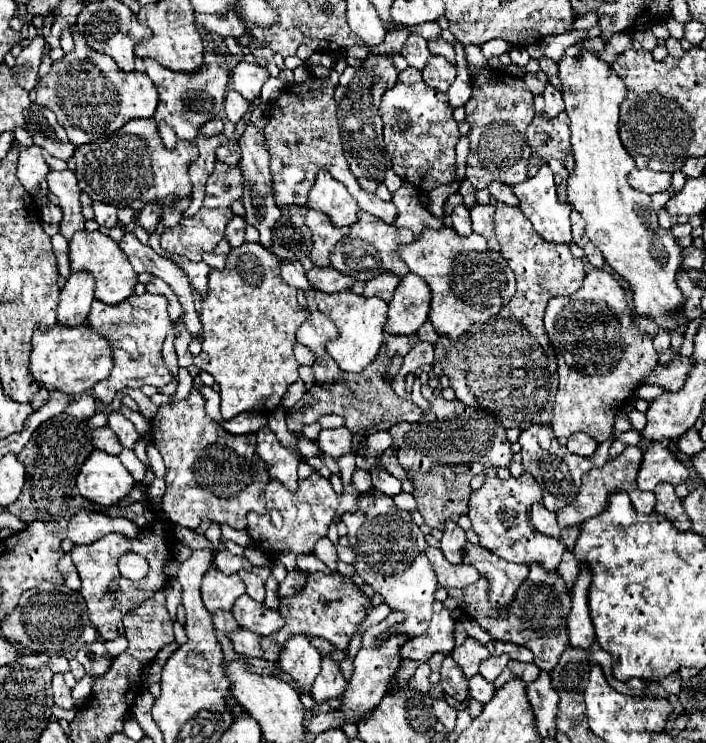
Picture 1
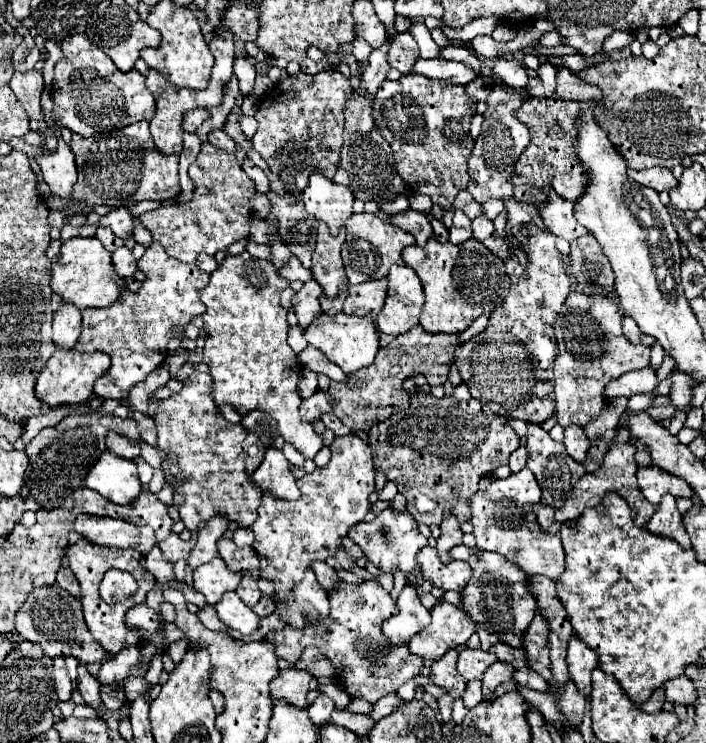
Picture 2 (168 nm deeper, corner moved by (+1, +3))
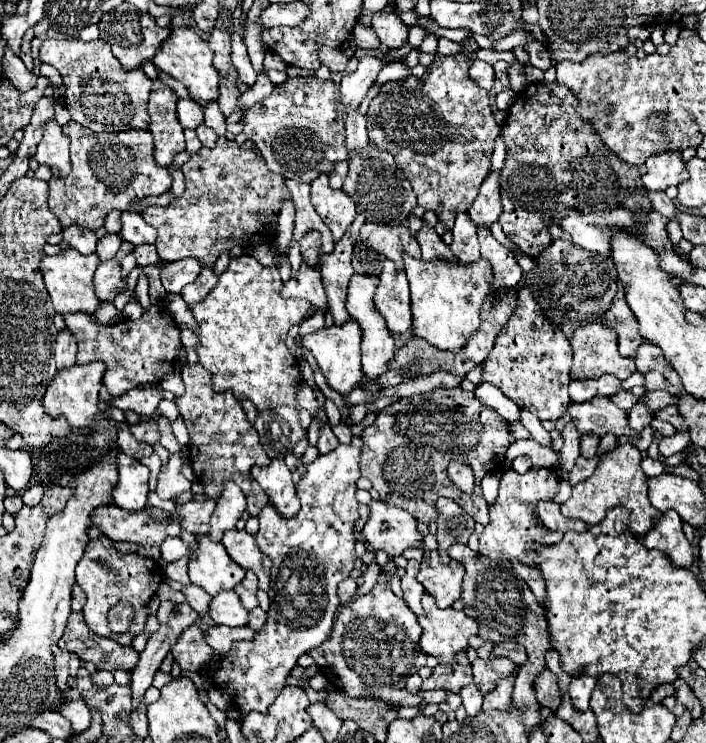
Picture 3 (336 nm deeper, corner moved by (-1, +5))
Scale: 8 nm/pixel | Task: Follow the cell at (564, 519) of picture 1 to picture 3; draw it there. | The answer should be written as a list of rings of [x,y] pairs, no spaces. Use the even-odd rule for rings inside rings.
[[[622,443],[614,451],[604,453],[596,471],[586,481],[578,483],[572,491],[572,497],[560,505],[564,517],[580,519],[588,525],[596,525],[604,519],[606,509],[610,509],[614,505],[624,505],[626,509],[630,509],[632,533],[636,537],[646,535],[646,531],[652,529],[652,525],[658,521],[658,517],[662,513],[656,513],[656,509],[648,501],[648,495],[646,495],[648,485],[646,485],[646,477],[644,477],[644,471],[640,467],[640,461],[642,461],[642,455],[632,443]]]

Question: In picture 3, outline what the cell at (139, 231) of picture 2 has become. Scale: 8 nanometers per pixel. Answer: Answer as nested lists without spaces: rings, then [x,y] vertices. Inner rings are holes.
[[[136,245],[134,249],[136,253],[136,263],[140,267],[146,267],[146,265],[156,265],[158,263],[158,253],[156,253],[156,247],[154,245]]]

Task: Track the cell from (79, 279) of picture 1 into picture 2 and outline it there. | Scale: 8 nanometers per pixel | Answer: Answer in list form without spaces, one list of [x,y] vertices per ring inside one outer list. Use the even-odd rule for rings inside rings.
[[[62,303],[60,311],[54,315],[54,343],[58,343],[62,349],[72,349],[82,329],[80,323],[80,309],[70,307],[70,303]]]

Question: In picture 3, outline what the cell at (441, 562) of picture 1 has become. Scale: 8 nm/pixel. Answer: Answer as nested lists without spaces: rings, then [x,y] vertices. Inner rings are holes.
[[[426,551],[422,559],[420,573],[416,579],[424,585],[424,589],[434,595],[438,607],[450,607],[462,595],[462,577],[464,567],[458,561],[450,561],[444,565],[440,561],[438,551]]]

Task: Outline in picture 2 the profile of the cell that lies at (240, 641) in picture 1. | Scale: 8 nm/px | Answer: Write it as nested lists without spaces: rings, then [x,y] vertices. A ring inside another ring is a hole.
[[[212,605],[200,607],[200,609],[198,609],[198,619],[202,621],[204,627],[208,627],[208,629],[212,629],[212,631],[220,631],[220,633],[228,633],[228,631],[230,631],[226,625],[222,625],[222,621],[218,619],[216,609],[214,609]]]

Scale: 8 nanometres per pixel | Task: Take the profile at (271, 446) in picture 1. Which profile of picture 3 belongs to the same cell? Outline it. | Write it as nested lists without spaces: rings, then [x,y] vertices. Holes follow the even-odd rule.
[[[272,459],[268,467],[254,467],[250,473],[282,517],[292,517],[300,509],[300,497],[284,459]]]

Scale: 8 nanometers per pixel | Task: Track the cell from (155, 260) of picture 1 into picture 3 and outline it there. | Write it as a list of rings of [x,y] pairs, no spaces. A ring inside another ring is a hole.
[[[116,259],[100,263],[96,269],[94,287],[100,301],[114,301],[114,297],[128,287],[126,279],[122,277],[122,265]]]

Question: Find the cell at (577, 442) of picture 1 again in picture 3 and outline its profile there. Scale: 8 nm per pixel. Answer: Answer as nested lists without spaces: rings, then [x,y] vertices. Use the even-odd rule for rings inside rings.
[[[572,421],[566,423],[562,437],[564,437],[564,447],[560,449],[560,463],[566,471],[570,471],[574,467],[576,459],[580,457],[580,433],[572,425]]]

